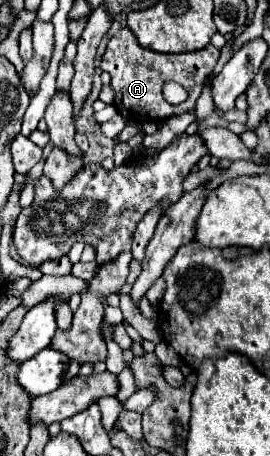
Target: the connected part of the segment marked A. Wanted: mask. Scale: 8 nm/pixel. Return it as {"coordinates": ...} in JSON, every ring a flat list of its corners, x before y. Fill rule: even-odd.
{"coordinates":[[124,26,124,28,120,28,120,32,116,36,110,38,108,48,102,56,100,68,112,76,112,88,116,92,114,106,126,122,134,122,134,124,164,122,170,116,178,116,178,114,186,114,186,112,194,110,196,100,202,92,202,86,204,86,206,78,210,76,210,72,214,70,218,56,220,56,220,50,214,48,212,44,208,44,202,50,186,52,186,54,158,54,158,52,142,48,138,44,136,36,132,34,132,30],[168,80,178,82,188,92,188,98,178,106,166,102,166,98,162,94,162,86]]}

